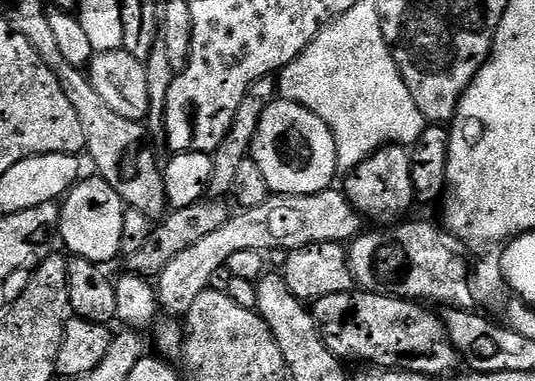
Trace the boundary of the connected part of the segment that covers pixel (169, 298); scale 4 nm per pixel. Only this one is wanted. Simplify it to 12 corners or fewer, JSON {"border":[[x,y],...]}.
{"border":[[337,188],[230,213],[155,279],[184,316],[235,252],[352,243],[359,211]]}

